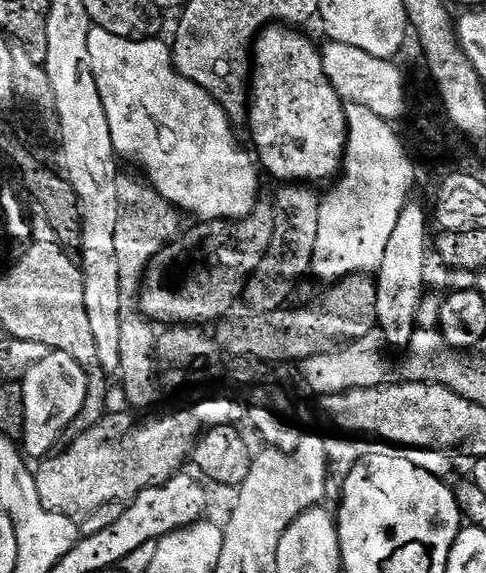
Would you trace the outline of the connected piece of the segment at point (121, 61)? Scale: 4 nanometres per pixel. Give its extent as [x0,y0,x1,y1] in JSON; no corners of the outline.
[90,27,261,220]

